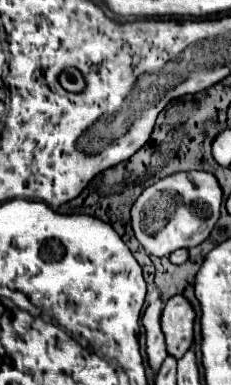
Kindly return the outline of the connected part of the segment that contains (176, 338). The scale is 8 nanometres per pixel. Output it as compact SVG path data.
M177 294L167 300L161 314L161 328L167 340L167 352L175 358L181 358L187 348L193 344L193 326L195 326L195 308L191 302Z

